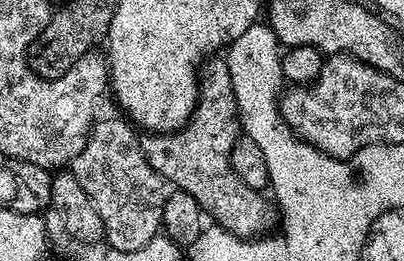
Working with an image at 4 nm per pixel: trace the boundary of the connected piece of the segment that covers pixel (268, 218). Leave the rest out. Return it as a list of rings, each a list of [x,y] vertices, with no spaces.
[[[211,55],[200,69],[198,81],[198,105],[190,115],[190,121],[177,132],[163,132],[161,134],[146,134],[141,137],[142,150],[145,158],[151,163],[153,170],[163,177],[175,189],[192,194],[207,217],[218,220],[219,229],[233,232],[235,236],[243,238],[257,238],[269,233],[270,228],[279,223],[280,213],[269,199],[262,197],[263,193],[256,188],[244,186],[240,178],[234,176],[230,165],[230,151],[236,146],[240,138],[240,127],[237,110],[236,95],[233,93],[232,78],[229,77],[227,61],[220,55]]]

